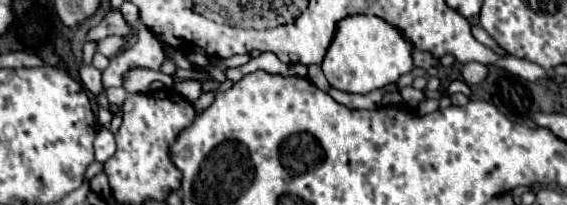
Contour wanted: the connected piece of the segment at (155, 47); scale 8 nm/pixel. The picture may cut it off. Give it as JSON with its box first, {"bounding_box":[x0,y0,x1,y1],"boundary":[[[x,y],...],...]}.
{"bounding_box":[103,27,165,87],"boundary":[[[139,27],[135,45],[127,47],[119,55],[115,55],[109,63],[109,67],[103,71],[103,87],[121,87],[123,85],[123,73],[135,67],[147,67],[147,69],[159,69],[165,61],[163,45],[161,41],[147,29]]]}

